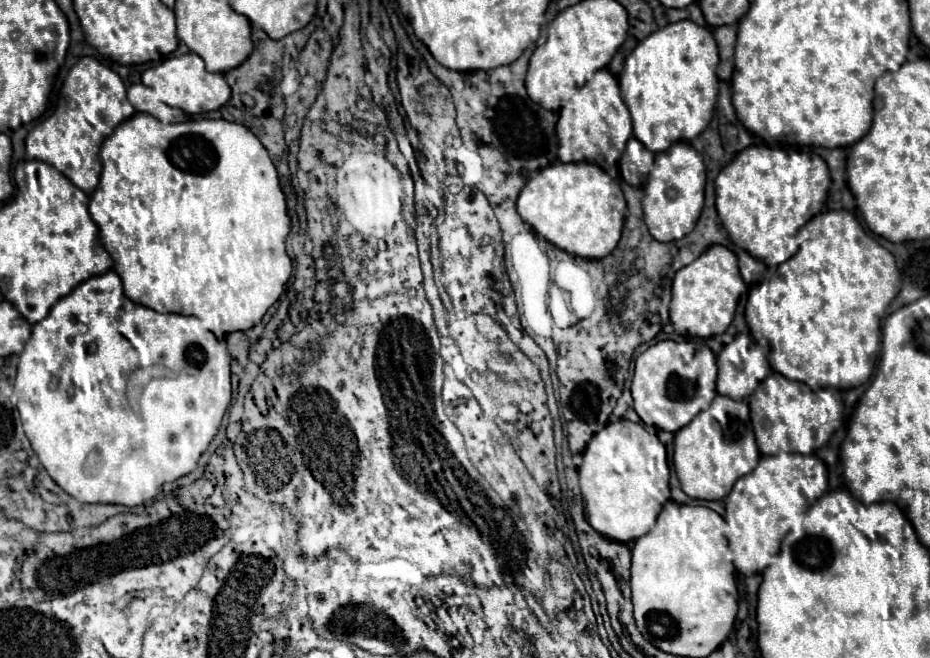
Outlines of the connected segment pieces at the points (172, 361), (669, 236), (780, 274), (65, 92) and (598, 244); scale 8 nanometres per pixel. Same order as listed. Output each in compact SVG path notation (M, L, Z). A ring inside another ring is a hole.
M107 271L103 275L95 275L95 277L87 279L87 281L83 281L69 295L59 299L59 303L51 309L51 313L43 321L35 323L31 339L27 341L27 345L25 345L23 353L21 353L19 367L17 367L17 383L15 383L15 389L19 393L17 409L19 409L19 415L21 415L21 421L23 421L25 435L31 441L31 447L37 453L39 461L43 463L43 467L47 469L51 479L65 493L75 497L77 501L81 501L81 503L121 503L121 505L127 505L127 507L141 505L141 503L153 499L161 491L163 483L175 481L175 479L191 473L197 467L197 461L199 461L201 453L207 449L207 445L215 437L215 433L217 433L217 429L221 425L223 413L225 413L225 409L227 409L227 405L231 401L231 355L227 351L225 341L217 339L224 338L226 340L226 335L219 337L219 335L213 333L213 319L199 320L199 317L187 316L193 315L175 315L175 313L163 315L163 313L157 313L157 311L153 311L149 307L143 307L143 305L129 301L125 297L125 293L123 293L123 285L121 285L119 275L115 271ZM153 365L161 365L161 367L169 369L173 375L171 377L153 379L145 387L143 395L139 397L139 413L133 413L133 409L127 405L127 397L125 397L127 379L129 379L129 375L135 369L145 369L145 367L153 367Z
M677 141L667 151L655 155L655 165L645 183L643 213L645 225L653 239L667 243L677 241L693 231L701 209L703 209L703 191L705 189L705 163L699 151L689 143Z
M827 211L815 215L797 233L799 251L781 263L775 275L749 291L745 319L751 337L769 347L769 365L787 379L807 383L815 389L849 389L865 383L877 363L881 343L881 317L901 289L901 275L893 255L871 239L849 211Z
M81 57L65 77L53 113L29 131L25 139L27 157L53 165L81 191L91 195L101 175L99 149L105 137L133 113L135 109L127 101L127 89L121 77L95 57Z
M553 163L525 183L517 199L517 211L537 235L555 247L585 259L607 257L621 239L627 213L625 197L615 179L595 163Z

